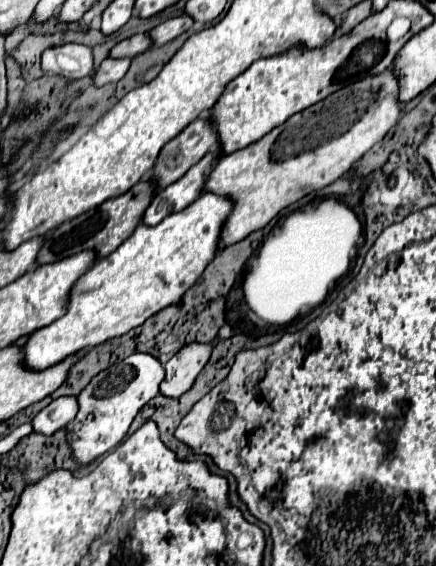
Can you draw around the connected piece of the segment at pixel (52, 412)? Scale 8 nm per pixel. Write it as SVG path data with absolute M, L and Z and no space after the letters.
M60 396L34 416L34 420L32 420L34 432L54 434L56 430L60 430L68 422L72 422L76 412L78 412L78 398L76 396Z

